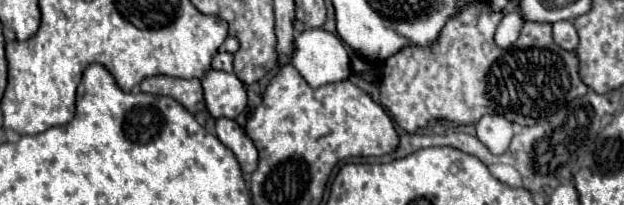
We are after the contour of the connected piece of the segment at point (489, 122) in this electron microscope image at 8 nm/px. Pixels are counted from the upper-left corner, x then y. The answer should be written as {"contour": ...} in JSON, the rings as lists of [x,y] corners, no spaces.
{"contour":[[[483,116],[477,124],[477,138],[493,152],[503,154],[513,138],[513,124],[501,116]]]}

